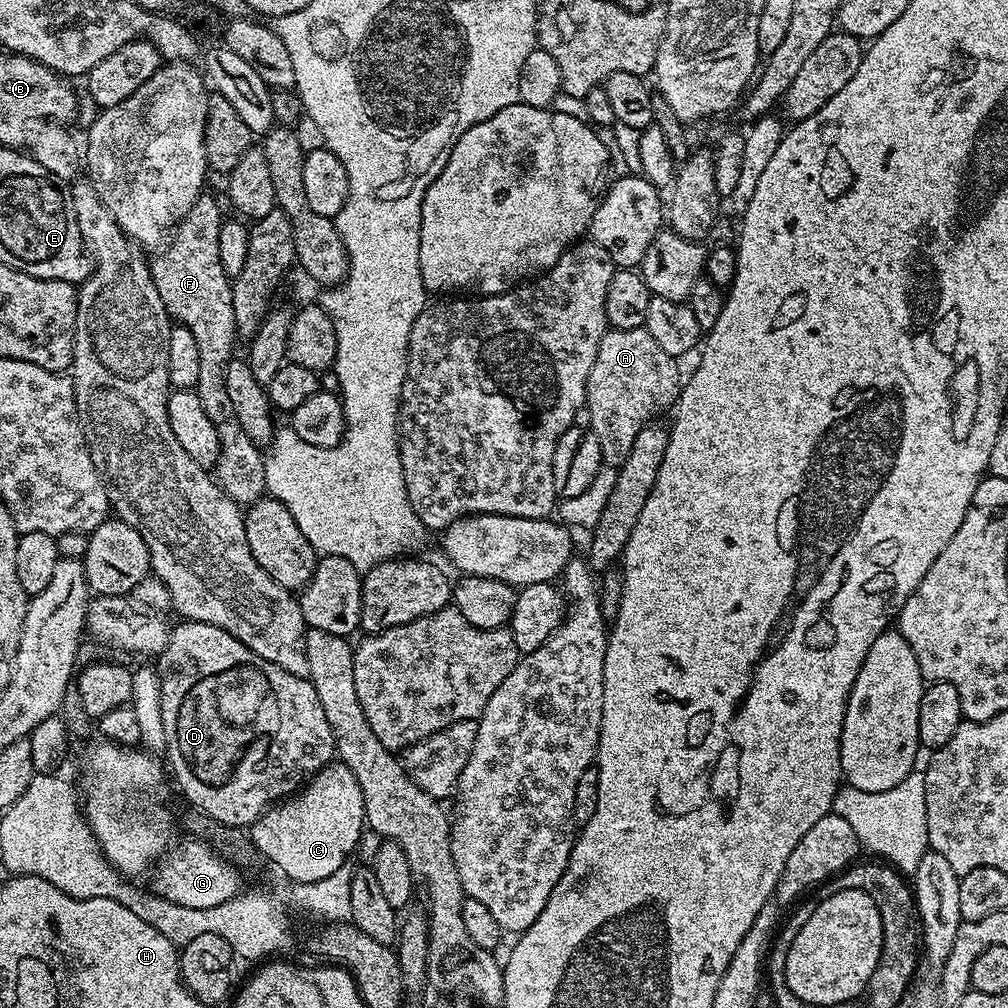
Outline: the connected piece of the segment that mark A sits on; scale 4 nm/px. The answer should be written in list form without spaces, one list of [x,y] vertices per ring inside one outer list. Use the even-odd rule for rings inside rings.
[[[645,327],[605,331],[586,386],[592,432],[598,438],[604,464],[618,466],[630,454],[638,434],[653,423],[659,412],[673,407],[680,398],[682,375],[677,357],[662,350]]]

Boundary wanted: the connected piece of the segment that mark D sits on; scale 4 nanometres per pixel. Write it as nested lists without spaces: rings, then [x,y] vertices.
[[[184,620],[173,627],[168,633],[166,646],[160,651],[154,667],[160,674],[160,697],[162,698],[162,726],[166,726],[167,763],[170,772],[176,775],[176,784],[184,791],[184,796],[193,805],[216,824],[225,824],[228,828],[247,829],[255,820],[268,811],[273,804],[293,795],[309,778],[315,776],[318,770],[333,763],[336,756],[336,743],[330,730],[330,722],[326,722],[326,713],[322,711],[322,702],[318,702],[318,694],[314,690],[311,680],[303,676],[295,676],[282,666],[274,666],[274,662],[266,662],[254,650],[250,650],[238,638],[231,636],[226,630],[218,626],[210,626],[206,622]]]

